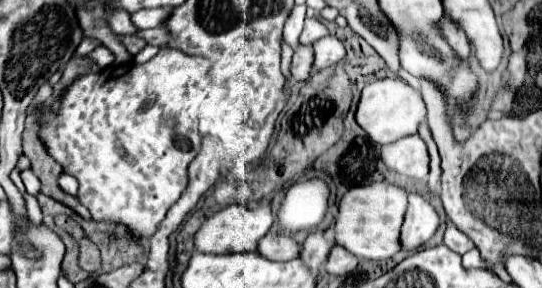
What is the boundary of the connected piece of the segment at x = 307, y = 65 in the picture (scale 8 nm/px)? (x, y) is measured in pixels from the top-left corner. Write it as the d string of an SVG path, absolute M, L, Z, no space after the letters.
M298 46L292 58L292 76L296 80L308 80L312 70L312 46Z

